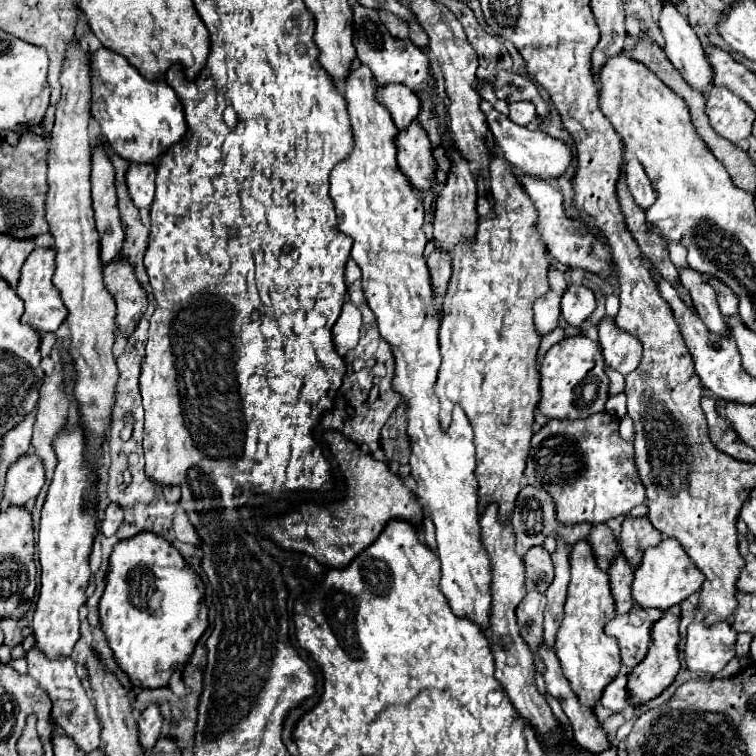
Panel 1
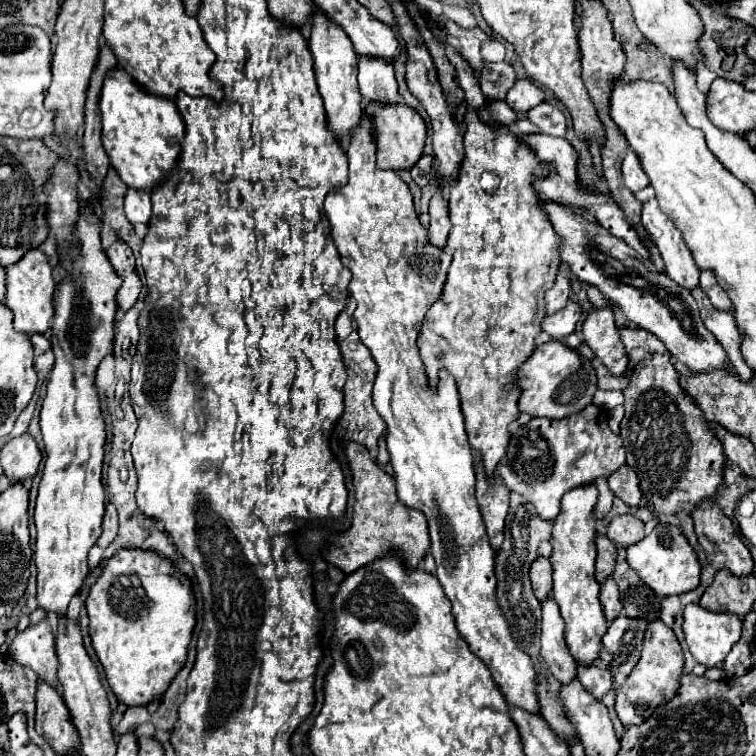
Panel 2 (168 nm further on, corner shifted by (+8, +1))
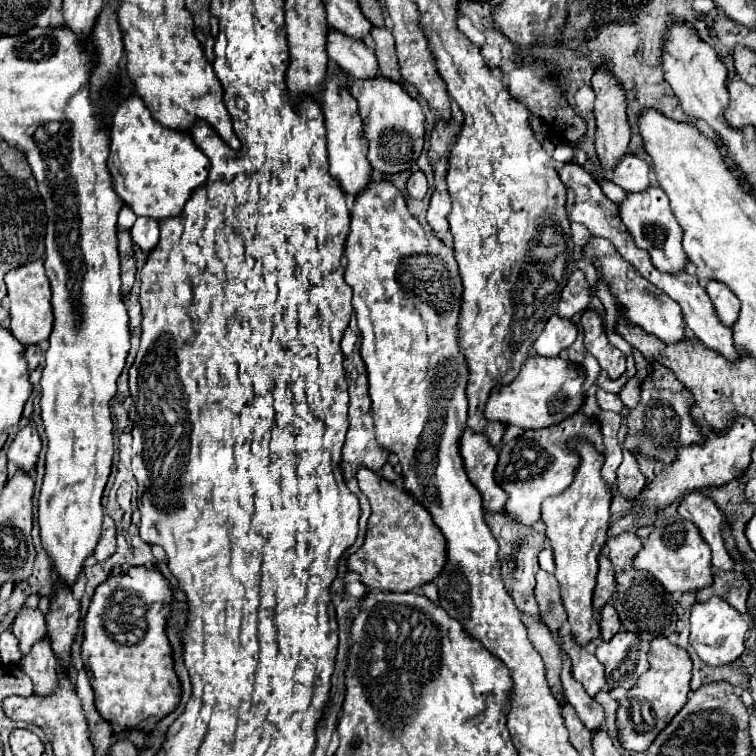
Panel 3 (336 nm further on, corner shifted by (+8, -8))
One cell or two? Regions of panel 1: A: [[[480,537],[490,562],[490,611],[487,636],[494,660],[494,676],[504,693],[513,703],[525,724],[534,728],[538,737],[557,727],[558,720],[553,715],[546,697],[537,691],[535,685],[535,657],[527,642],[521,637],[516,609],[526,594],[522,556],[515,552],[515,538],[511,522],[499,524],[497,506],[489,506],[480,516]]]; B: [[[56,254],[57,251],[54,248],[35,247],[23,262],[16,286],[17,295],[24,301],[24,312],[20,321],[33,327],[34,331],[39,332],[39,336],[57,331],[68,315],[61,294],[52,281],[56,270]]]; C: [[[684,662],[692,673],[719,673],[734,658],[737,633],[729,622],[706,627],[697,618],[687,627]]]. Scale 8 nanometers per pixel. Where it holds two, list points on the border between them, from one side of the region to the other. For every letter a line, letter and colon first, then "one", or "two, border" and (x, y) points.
A: one
B: one
C: one

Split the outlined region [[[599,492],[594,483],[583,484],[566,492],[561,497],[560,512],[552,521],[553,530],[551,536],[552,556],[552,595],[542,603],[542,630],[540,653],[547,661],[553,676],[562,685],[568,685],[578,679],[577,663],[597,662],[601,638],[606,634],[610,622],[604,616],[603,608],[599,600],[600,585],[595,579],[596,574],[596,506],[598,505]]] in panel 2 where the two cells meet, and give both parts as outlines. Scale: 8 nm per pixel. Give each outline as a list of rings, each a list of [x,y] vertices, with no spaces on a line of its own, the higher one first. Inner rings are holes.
[[[594,483],[583,484],[561,497],[560,512],[552,521],[552,600],[558,604],[565,621],[565,640],[573,658],[578,663],[597,662],[601,638],[610,622],[604,616],[599,600],[600,585],[596,574],[596,506],[599,492]]]
[[[552,597],[542,603],[542,630],[540,653],[547,661],[553,676],[562,685],[578,679],[577,663],[565,640],[565,621]]]

